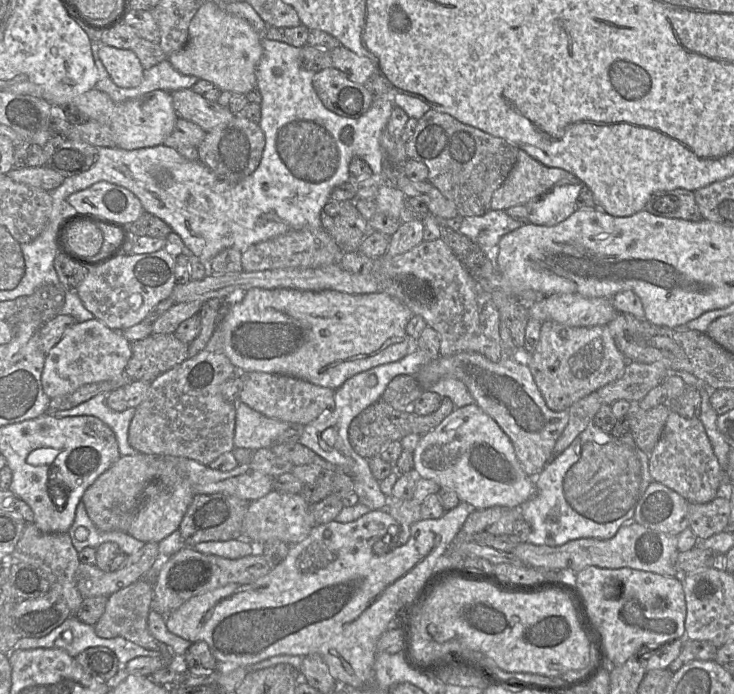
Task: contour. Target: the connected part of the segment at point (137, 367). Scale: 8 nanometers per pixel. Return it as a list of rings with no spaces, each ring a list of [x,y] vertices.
[[[152,334],[131,342],[131,358],[125,374],[131,381],[152,382],[161,374],[188,359],[189,344],[173,334]]]

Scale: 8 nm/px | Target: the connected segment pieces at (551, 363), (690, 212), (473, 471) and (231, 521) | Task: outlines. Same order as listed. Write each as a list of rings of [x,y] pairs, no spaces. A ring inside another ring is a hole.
[[[555,321],[542,323],[539,342],[524,360],[546,405],[556,412],[568,410],[578,400],[614,382],[627,365],[606,325],[572,327]]]
[[[682,188],[652,194],[644,209],[653,215],[666,218],[689,221],[703,219],[695,200],[694,192]]]
[[[475,403],[455,408],[437,427],[421,436],[413,452],[413,460],[414,474],[417,478],[433,480],[440,488],[454,491],[461,502],[470,504],[475,510],[493,506],[518,507],[536,493],[535,478],[526,474],[522,468],[509,437]]]
[[[223,493],[197,494],[188,507],[178,528],[185,547],[207,541],[228,541],[242,537],[242,525],[252,501],[246,501],[236,496]]]

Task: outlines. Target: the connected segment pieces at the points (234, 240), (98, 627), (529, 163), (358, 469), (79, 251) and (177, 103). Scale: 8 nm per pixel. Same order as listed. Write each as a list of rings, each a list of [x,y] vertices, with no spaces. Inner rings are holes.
[[[262,37],[261,45],[263,48],[263,56],[256,67],[256,79],[257,79],[257,89],[261,94],[261,120],[259,125],[265,136],[265,148],[263,150],[262,158],[259,166],[256,170],[238,182],[229,182],[227,180],[223,180],[218,178],[210,169],[208,169],[205,165],[203,165],[200,161],[189,161],[182,157],[176,149],[167,147],[165,145],[158,145],[154,147],[134,149],[134,150],[125,150],[118,147],[100,147],[98,148],[98,159],[96,162],[85,172],[80,173],[78,175],[67,177],[63,181],[63,183],[56,188],[55,190],[50,191],[51,199],[52,199],[52,207],[50,216],[47,222],[47,228],[49,229],[52,224],[52,232],[56,232],[57,226],[63,216],[70,212],[70,205],[67,203],[67,198],[78,191],[85,190],[91,187],[93,184],[97,182],[109,182],[118,186],[123,187],[124,189],[132,192],[140,201],[145,210],[150,214],[157,216],[166,222],[171,228],[172,232],[177,233],[181,239],[183,240],[185,246],[200,260],[211,261],[220,251],[226,248],[235,248],[243,252],[249,246],[263,242],[279,235],[285,234],[292,230],[300,230],[300,229],[323,229],[322,222],[320,218],[320,213],[322,208],[329,202],[330,193],[338,185],[341,185],[345,182],[348,182],[352,179],[351,174],[349,172],[349,164],[354,157],[359,157],[363,159],[370,167],[373,172],[373,175],[377,177],[381,181],[382,169],[383,169],[383,153],[380,146],[380,137],[383,131],[387,128],[387,124],[389,122],[392,110],[394,106],[398,106],[403,109],[409,118],[414,118],[419,120],[421,117],[427,113],[431,107],[419,100],[417,98],[413,98],[411,96],[405,96],[402,94],[394,93],[389,88],[389,95],[392,99],[379,99],[377,101],[373,101],[370,109],[361,117],[357,119],[347,118],[340,115],[335,114],[334,112],[328,110],[321,100],[319,99],[313,84],[313,76],[315,72],[307,71],[303,69],[300,65],[300,47],[295,47],[289,45],[285,42],[280,42],[276,40],[270,40],[268,38]],[[274,68],[280,68],[282,70],[282,74],[280,76],[275,76],[273,74]]]
[[[142,578],[130,584],[108,597],[105,611],[100,619],[94,624],[95,633],[101,638],[123,637],[146,649],[156,650],[161,653],[165,666],[175,663],[174,653],[171,648],[157,640],[149,631],[148,616],[152,607],[153,582],[147,578]]]
[[[519,149],[517,161],[503,184],[494,191],[491,210],[507,210],[542,196],[555,184],[577,184],[580,180],[561,168],[547,167]]]
[[[416,350],[399,361],[383,364],[354,375],[335,390],[333,409],[324,410],[315,420],[304,426],[298,443],[311,449],[324,461],[351,477],[354,492],[358,495],[359,502],[352,507],[343,507],[335,518],[336,522],[349,523],[372,510],[387,511],[388,498],[381,492],[379,481],[373,476],[368,460],[358,455],[352,448],[348,439],[348,428],[358,414],[381,399],[387,385],[394,377],[415,376],[420,368],[430,361],[426,353]],[[370,376],[375,376],[377,379],[377,383],[371,387],[367,385]]]
[[[77,221],[65,227],[62,245],[71,254],[78,257],[94,257],[103,243],[103,234],[97,225],[87,221]]]
[[[192,89],[174,91],[171,96],[178,118],[199,125],[206,132],[230,122],[235,117],[229,109],[207,100]]]

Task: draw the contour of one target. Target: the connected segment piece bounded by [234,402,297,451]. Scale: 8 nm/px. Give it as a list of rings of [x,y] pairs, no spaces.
[[[242,402],[234,404],[236,410],[234,447],[256,451],[271,448],[285,430],[297,424],[269,418]]]

